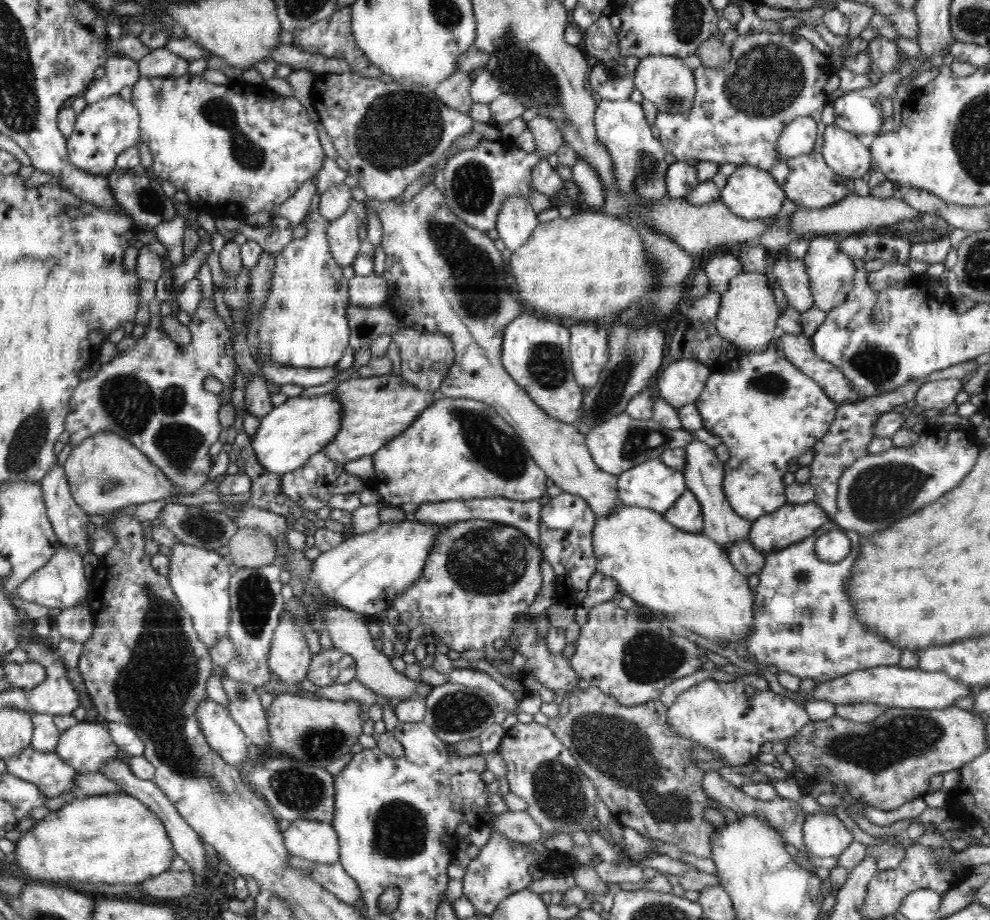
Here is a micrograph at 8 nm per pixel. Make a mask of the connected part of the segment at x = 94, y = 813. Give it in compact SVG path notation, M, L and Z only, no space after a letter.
M122 791L87 796L83 799L75 798L57 811L51 811L42 820L37 821L32 830L22 832L22 836L16 841L15 851L10 856L15 855L15 863L21 870L22 877L68 886L68 882L75 880L96 884L140 883L168 871L174 854L177 852L158 813L150 811L138 797Z

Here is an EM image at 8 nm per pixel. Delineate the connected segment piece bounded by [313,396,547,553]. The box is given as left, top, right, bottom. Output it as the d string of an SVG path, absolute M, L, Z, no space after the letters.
M440 396L432 406L422 412L421 416L402 434L394 436L388 444L371 455L376 478L384 482L376 482L376 490L380 496L388 496L378 500L376 504L358 506L352 512L353 530L349 534L337 533L319 528L314 533L315 546L326 552L338 546L344 539L352 535L374 531L381 522L379 510L382 506L401 506L411 502L417 506L428 501L468 500L490 497L506 497L512 500L527 501L540 499L546 494L546 473L534 462L528 449L522 444L517 432L502 419L497 410L489 404L472 399L451 399Z

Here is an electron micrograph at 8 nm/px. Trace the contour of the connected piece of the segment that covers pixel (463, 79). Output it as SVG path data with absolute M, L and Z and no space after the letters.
M454 71L446 80L437 84L435 87L436 96L448 107L469 114L470 106L473 103L469 93L472 81L469 73Z

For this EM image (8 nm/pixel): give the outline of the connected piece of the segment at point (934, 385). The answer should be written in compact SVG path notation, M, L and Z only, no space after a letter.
M947 378L924 382L914 394L918 406L924 410L934 408L943 410L954 401L956 394L963 390L962 379Z

